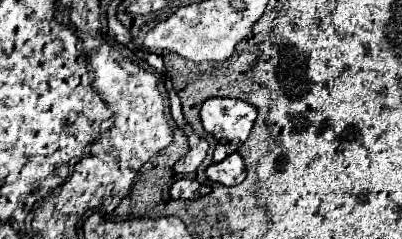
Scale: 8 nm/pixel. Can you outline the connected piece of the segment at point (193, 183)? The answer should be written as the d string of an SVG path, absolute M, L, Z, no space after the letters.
M183 177L183 179L173 183L169 195L171 195L171 199L197 199L199 197L199 187L201 187L201 183L197 179Z

